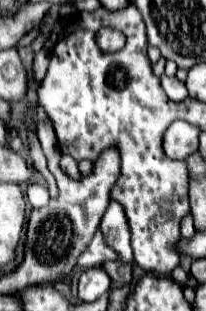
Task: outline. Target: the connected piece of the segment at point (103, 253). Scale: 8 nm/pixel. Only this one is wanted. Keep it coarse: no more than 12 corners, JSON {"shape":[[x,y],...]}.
{"shape":[[97,230],[87,250],[79,256],[77,266],[103,266],[109,260],[119,260],[107,246],[101,230]]}

